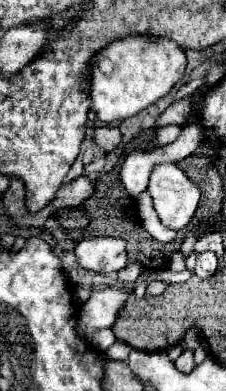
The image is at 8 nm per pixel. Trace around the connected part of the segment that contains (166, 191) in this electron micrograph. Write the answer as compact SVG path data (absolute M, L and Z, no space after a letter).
M161 164L155 168L149 182L149 194L161 222L175 230L181 230L193 218L200 201L198 185L175 164Z

